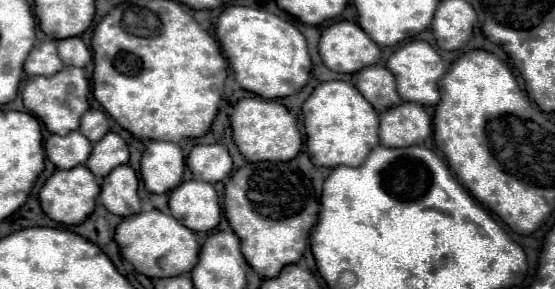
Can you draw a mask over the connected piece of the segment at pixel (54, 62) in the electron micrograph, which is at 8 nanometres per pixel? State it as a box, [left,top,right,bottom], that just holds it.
[24,40,64,76]

